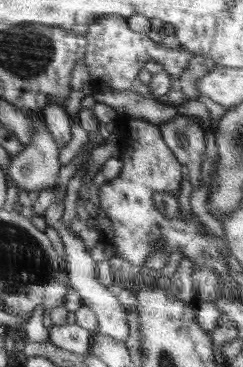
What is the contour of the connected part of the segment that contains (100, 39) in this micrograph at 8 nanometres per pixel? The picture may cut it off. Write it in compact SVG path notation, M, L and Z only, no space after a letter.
M106 16L100 18L100 21L92 23L92 25L88 25L86 38L87 46L83 59L92 80L104 83L106 87L110 87L114 91L132 91L132 93L140 93L148 99L155 99L164 105L174 106L179 111L179 115L196 118L201 123L204 131L210 128L210 113L204 104L195 99L185 101L181 105L171 104L166 95L152 96L148 86L139 80L139 71L145 67L148 60L159 61L163 65L163 70L176 78L180 73L186 71L190 60L194 56L193 53L180 46L170 49L162 43L155 43L146 34L131 31L127 25L127 19L120 16Z

